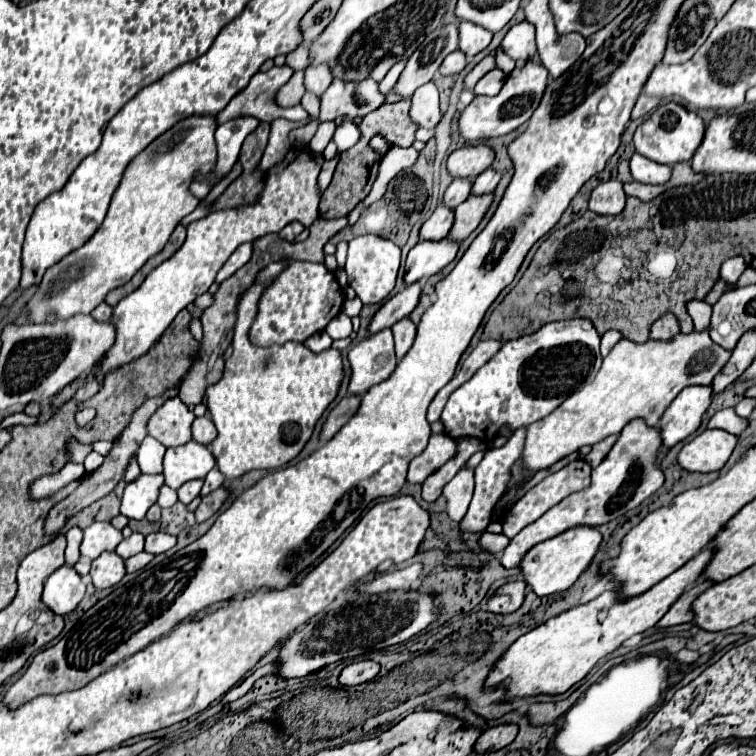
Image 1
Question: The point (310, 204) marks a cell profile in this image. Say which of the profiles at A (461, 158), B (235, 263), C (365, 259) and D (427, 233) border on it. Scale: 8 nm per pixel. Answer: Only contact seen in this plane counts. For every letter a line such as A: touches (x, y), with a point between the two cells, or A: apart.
A: apart
B: touches (228, 258)
C: apart
D: apart

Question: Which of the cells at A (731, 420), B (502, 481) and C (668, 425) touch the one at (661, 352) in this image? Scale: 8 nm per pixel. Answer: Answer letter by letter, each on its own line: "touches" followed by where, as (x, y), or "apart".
A: apart
B: touches (524, 442)
C: touches (677, 395)

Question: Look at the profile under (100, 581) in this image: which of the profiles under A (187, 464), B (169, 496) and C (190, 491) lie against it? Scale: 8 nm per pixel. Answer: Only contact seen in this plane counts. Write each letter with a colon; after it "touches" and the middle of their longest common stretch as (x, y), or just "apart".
A: apart
B: apart
C: apart

